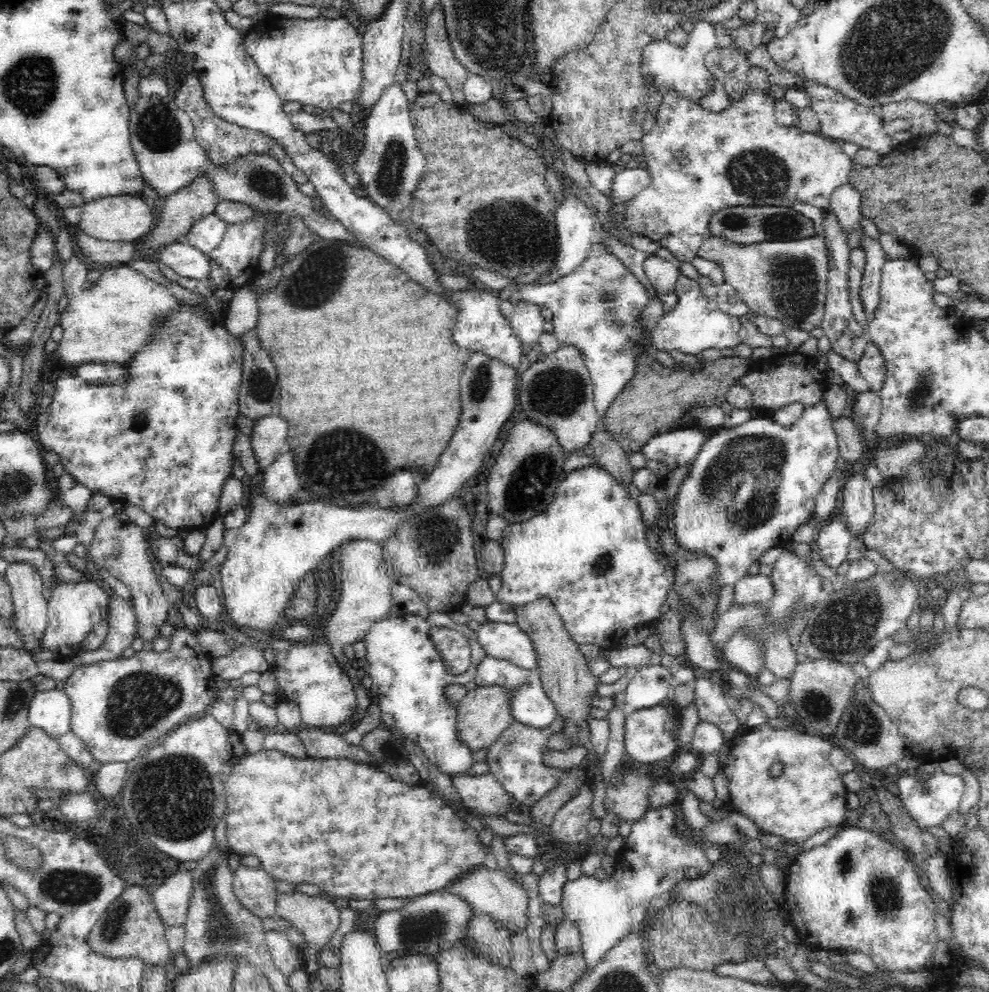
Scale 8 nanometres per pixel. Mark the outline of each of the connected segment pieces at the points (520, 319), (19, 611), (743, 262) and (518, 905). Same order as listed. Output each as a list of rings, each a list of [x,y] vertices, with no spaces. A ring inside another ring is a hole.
[[[520,301],[515,304],[511,316],[511,325],[515,335],[520,339],[523,352],[528,354],[532,344],[537,342],[544,332],[544,317],[540,313],[541,307],[536,303]]]
[[[29,563],[9,564],[4,574],[10,588],[12,589],[13,600],[13,624],[18,633],[23,637],[24,650],[26,652],[38,652],[43,648],[42,639],[48,628],[47,599],[48,595],[44,589],[44,582],[38,573],[37,568]]]
[[[818,232],[813,237],[802,240],[784,242],[756,242],[736,243],[722,235],[710,234],[697,250],[700,258],[706,258],[713,264],[720,265],[720,270],[726,276],[728,285],[732,286],[740,298],[748,305],[749,314],[766,315],[784,323],[786,328],[794,328],[810,332],[821,326],[825,313],[825,300],[828,293],[829,252],[826,246],[826,237]]]
[[[486,865],[478,868],[472,874],[460,878],[460,880],[446,886],[442,891],[454,891],[467,899],[474,907],[474,911],[478,913],[486,913],[494,917],[494,921],[502,927],[506,927],[510,934],[513,935],[515,928],[524,929],[527,934],[525,926],[527,925],[527,908],[529,903],[529,896],[525,889],[500,869],[490,869]]]

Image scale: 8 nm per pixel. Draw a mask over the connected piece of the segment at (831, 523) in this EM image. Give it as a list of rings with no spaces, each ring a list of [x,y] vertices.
[[[843,514],[833,515],[821,525],[816,542],[826,565],[836,569],[847,561],[848,547],[852,537]]]

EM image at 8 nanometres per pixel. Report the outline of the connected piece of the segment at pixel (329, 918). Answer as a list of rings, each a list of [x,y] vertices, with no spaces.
[[[297,891],[294,893],[277,892],[276,916],[277,918],[282,917],[291,924],[293,930],[298,930],[303,936],[306,936],[304,944],[308,944],[310,954],[306,954],[306,964],[305,956],[302,956],[304,958],[304,971],[308,975],[316,973],[320,968],[320,963],[316,962],[314,950],[320,950],[322,946],[328,945],[328,940],[332,938],[332,934],[340,926],[340,909],[334,905],[330,898],[326,898],[321,894],[308,896]]]

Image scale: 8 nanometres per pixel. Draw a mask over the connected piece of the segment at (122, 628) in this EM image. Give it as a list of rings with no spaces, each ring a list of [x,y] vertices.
[[[116,594],[109,595],[109,616],[107,617],[108,635],[96,650],[78,650],[74,652],[70,659],[77,666],[90,666],[105,660],[114,660],[122,657],[124,648],[132,646],[133,639],[136,638],[138,620],[135,615],[131,601],[125,600]]]

